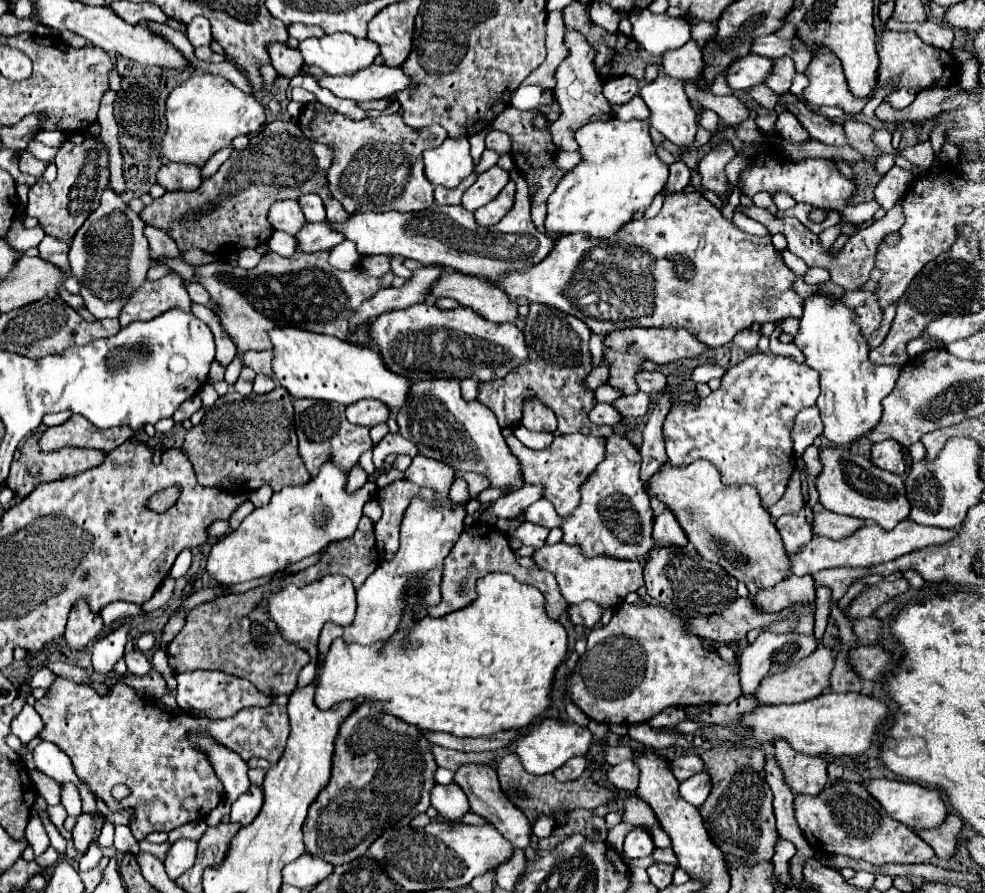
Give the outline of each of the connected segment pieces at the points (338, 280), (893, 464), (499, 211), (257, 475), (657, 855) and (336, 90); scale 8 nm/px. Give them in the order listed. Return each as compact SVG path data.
M268 252L252 270L228 262L212 262L196 266L194 276L208 290L210 300L218 308L216 316L220 318L220 326L238 352L272 350L268 346L268 330L272 326L296 326L344 340L352 310L380 290L380 280L364 274L360 268L346 272L332 268L328 264L328 252L296 252L288 258Z
M884 440L880 444L872 446L872 458L870 458L878 468L894 472L894 474L904 474L906 464L904 464L904 446L896 440Z
M510 180L492 202L488 202L488 204L482 206L482 208L478 208L478 210L474 212L476 222L478 222L480 226L492 226L492 224L500 222L500 220L508 214L508 210L512 208L512 204L514 204L514 188L516 188L516 186L514 186L514 182Z
M282 386L262 396L258 394L242 396L234 390L220 396L214 406L206 408L202 422L188 430L182 446L182 450L188 454L194 466L198 484L214 486L232 494L250 494L260 486L270 486L274 492L278 492L284 486L306 484L310 480L310 474L298 454L298 440L292 426L292 418L294 418L292 398L288 398L288 392Z
M655 847L651 856L657 862L672 864L676 867L678 866L677 857L671 847L667 847L663 849Z
M386 64L382 66L368 66L354 76L328 76L318 66L302 66L302 76L312 76L318 86L328 88L338 98L348 98L354 102L366 102L366 100L380 100L386 96L396 94L398 90L404 90L410 86L406 74L400 68L390 68Z

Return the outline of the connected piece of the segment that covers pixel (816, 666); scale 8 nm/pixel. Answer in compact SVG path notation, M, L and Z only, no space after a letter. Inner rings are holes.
M820 646L820 650L816 650L816 654L810 654L808 658L788 666L784 672L768 674L752 696L756 698L758 704L792 704L792 702L804 702L808 698L820 696L820 692L824 692L830 684L830 672L834 666L832 654L834 654L832 650Z

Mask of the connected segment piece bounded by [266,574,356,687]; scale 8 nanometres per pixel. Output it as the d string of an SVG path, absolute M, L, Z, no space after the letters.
M332 574L332 576L324 576L308 586L294 586L288 584L286 588L278 590L276 594L268 596L266 602L266 610L270 620L278 626L282 638L290 644L296 644L298 648L302 648L304 652L308 652L311 657L310 663L306 665L298 675L298 687L304 687L310 684L316 675L316 661L318 655L318 636L320 630L326 622L336 622L340 626L348 626L354 620L356 614L356 590L350 582L350 578L344 578L340 574Z

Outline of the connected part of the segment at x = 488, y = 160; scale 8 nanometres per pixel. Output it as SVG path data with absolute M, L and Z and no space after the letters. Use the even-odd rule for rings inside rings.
M485 149L482 154L480 162L475 166L475 172L481 174L497 164L499 154L492 150Z

